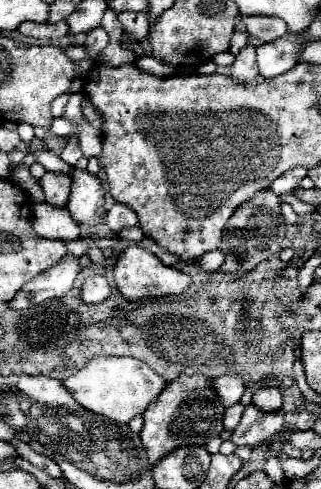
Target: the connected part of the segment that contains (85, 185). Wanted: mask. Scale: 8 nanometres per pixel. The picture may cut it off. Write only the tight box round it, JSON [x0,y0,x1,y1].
[67,170,105,226]

